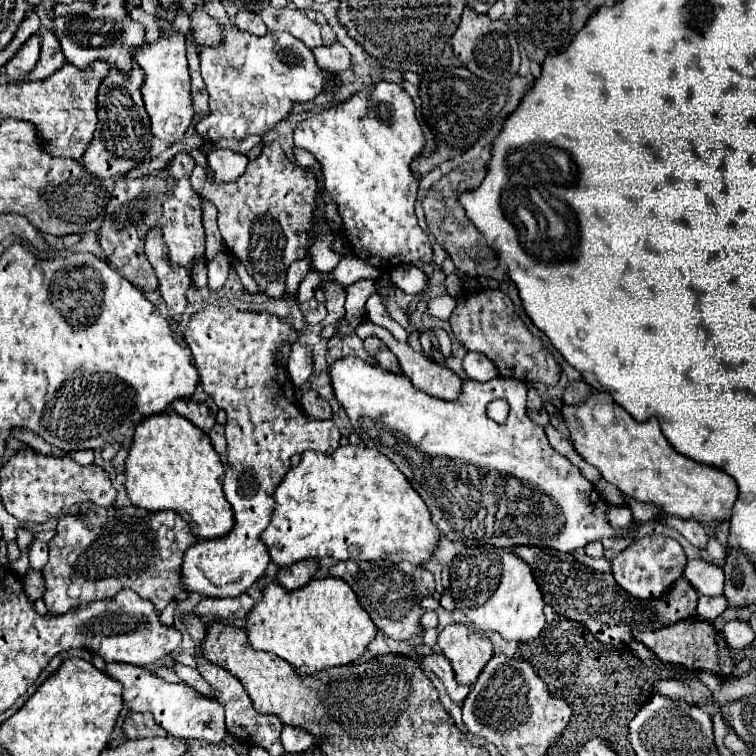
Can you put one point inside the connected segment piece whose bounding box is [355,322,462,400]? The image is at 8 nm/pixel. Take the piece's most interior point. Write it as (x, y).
(434, 379)

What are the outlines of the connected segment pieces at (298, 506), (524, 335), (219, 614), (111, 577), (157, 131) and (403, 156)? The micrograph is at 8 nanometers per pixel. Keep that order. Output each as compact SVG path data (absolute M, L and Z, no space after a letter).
M362 444L340 446L332 454L306 450L300 458L300 464L292 466L276 486L272 498L276 506L272 510L268 528L260 534L260 540L266 544L270 560L278 568L288 568L300 560L324 556L348 560L350 546L356 546L360 550L356 560L374 562L390 558L392 562L408 560L412 564L424 564L432 556L432 550L440 540L440 530L432 524L426 504L414 492L410 482L382 452L370 450Z
M482 290L478 294L462 294L456 310L450 316L450 326L460 344L466 350L488 356L498 368L500 376L516 378L522 382L544 382L556 384L560 366L554 356L546 350L540 338L536 338L522 318L516 314L512 300L502 290Z
M240 594L234 598L202 598L192 610L192 614L198 614L198 616L212 614L216 618L236 620L236 618L244 618L252 606L254 606L254 600L248 594Z
M134 504L128 506L110 506L100 508L92 506L88 508L88 518L80 514L66 514L58 520L56 536L48 542L48 564L44 566L44 578L46 578L46 594L44 602L48 606L48 614L62 614L68 612L72 606L114 598L120 590L132 588L140 598L146 598L154 604L158 614L172 602L182 602L188 598L188 594L180 588L180 566L182 556L188 546L198 542L198 538L192 534L188 526L186 534L186 520L174 512L174 510L162 510L162 512L150 512L144 508L138 508Z
M174 32L170 36L160 34L160 38L146 48L136 52L136 62L144 70L144 86L142 96L146 104L146 112L152 122L152 132L156 138L174 144L184 138L186 128L194 118L192 98L190 98L190 68L186 60L186 36Z
M384 80L354 94L350 100L300 122L294 130L294 144L312 152L320 162L326 176L326 192L338 204L344 218L344 234L358 258L374 268L432 262L432 244L414 216L418 178L410 170L412 160L426 146L426 138L418 124L414 102L402 86Z

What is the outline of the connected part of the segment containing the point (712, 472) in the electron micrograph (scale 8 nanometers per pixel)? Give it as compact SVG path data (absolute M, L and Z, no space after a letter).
M592 392L578 404L564 404L562 418L570 432L574 450L588 464L596 466L606 482L614 484L630 498L662 506L662 510L670 516L700 520L704 528L712 528L732 516L738 488L726 472L714 466L696 464L694 460L678 454L672 446L668 446L658 420L650 418L646 422L638 422L616 402L612 404L614 420L610 424L600 424L594 416L598 400L598 392Z

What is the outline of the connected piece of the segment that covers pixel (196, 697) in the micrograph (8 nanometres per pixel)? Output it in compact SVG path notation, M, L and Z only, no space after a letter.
M112 662L108 664L108 676L122 682L122 698L130 712L154 714L156 722L168 734L178 738L186 738L186 740L198 738L212 744L222 742L226 734L226 726L224 726L224 706L218 700L208 698L186 684L164 682L154 674L150 674L146 668L138 668L138 666L122 666L118 662Z

